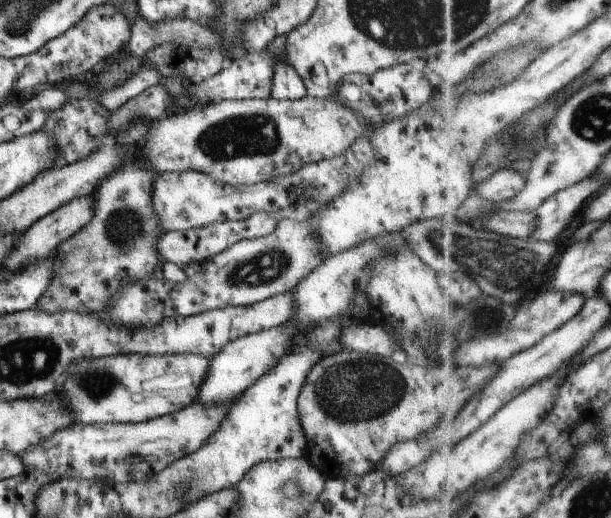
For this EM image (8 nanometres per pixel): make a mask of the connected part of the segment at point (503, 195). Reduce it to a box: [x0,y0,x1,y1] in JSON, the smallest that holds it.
[475,168,527,203]

